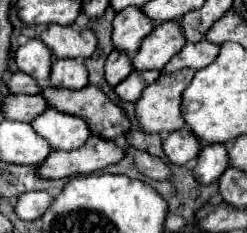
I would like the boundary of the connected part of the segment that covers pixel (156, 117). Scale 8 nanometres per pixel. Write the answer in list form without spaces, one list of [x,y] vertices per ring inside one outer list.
[[[184,67],[174,73],[162,73],[136,103],[136,117],[146,133],[170,133],[182,129],[182,93],[190,85],[196,69]]]

